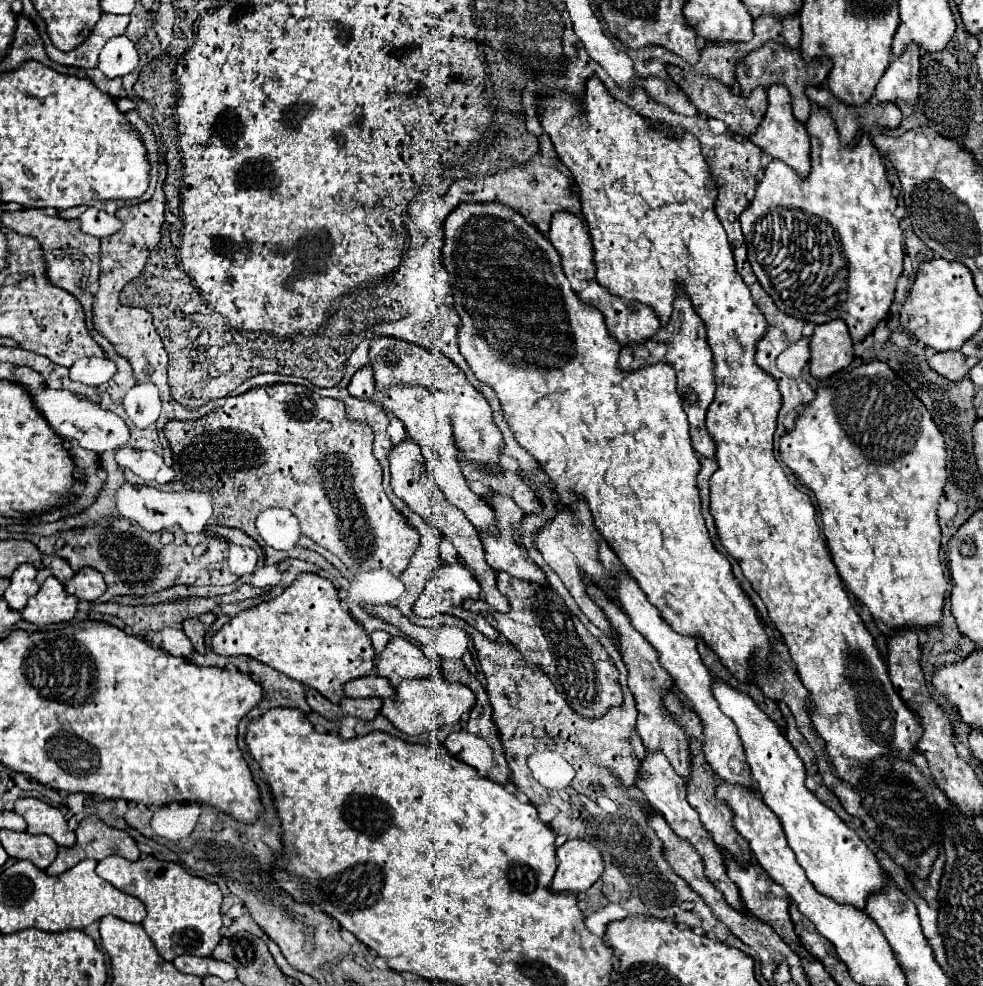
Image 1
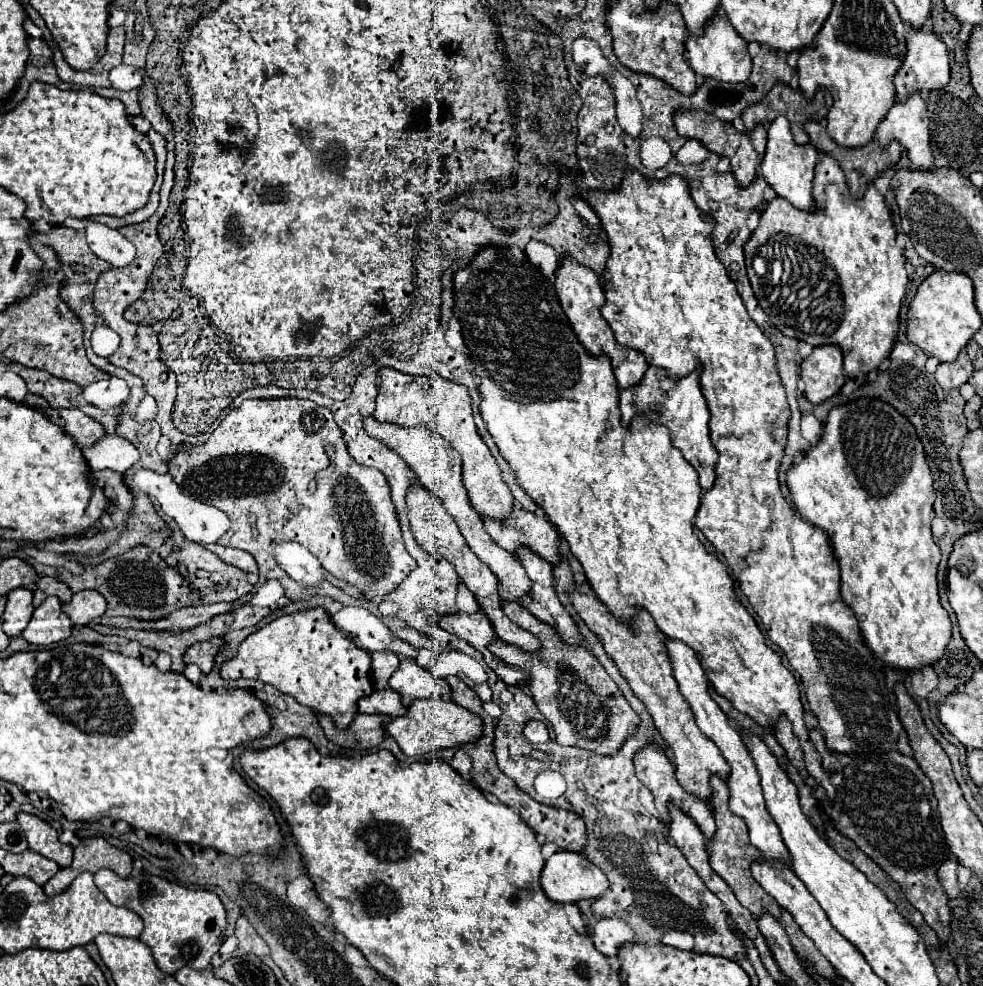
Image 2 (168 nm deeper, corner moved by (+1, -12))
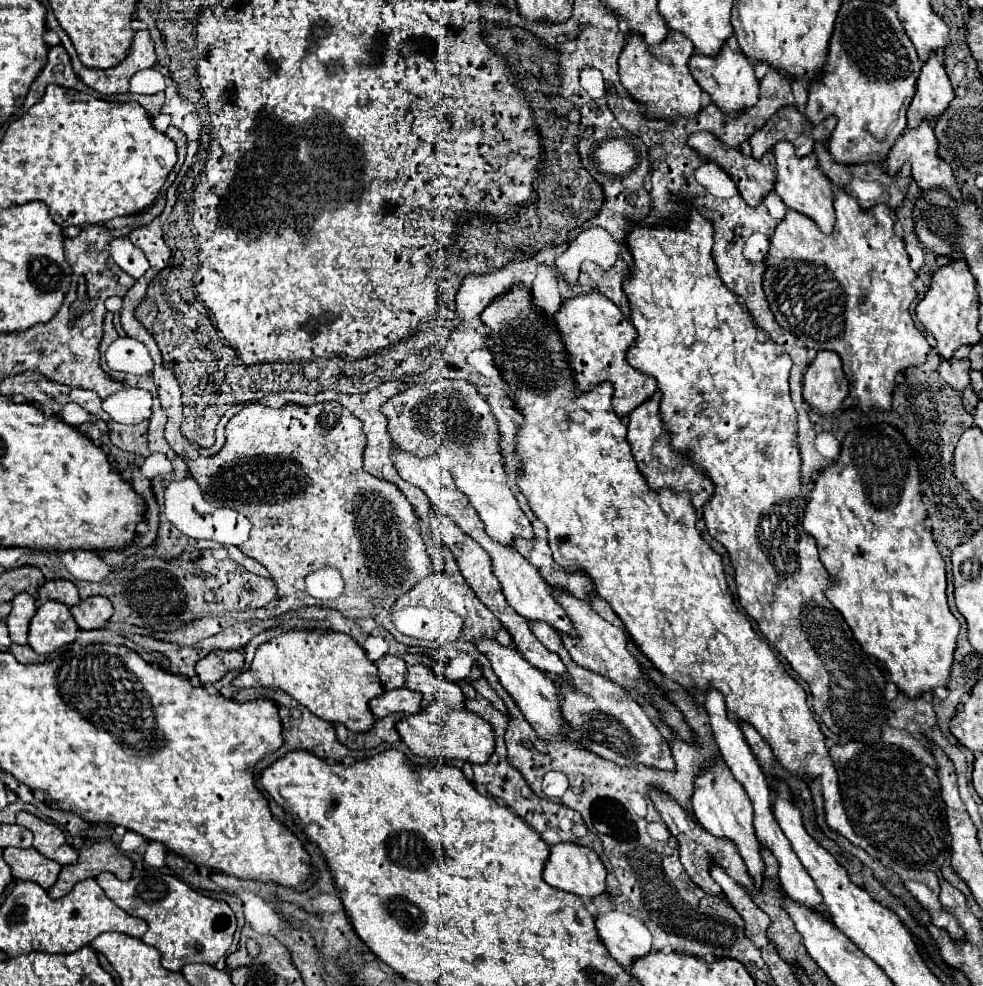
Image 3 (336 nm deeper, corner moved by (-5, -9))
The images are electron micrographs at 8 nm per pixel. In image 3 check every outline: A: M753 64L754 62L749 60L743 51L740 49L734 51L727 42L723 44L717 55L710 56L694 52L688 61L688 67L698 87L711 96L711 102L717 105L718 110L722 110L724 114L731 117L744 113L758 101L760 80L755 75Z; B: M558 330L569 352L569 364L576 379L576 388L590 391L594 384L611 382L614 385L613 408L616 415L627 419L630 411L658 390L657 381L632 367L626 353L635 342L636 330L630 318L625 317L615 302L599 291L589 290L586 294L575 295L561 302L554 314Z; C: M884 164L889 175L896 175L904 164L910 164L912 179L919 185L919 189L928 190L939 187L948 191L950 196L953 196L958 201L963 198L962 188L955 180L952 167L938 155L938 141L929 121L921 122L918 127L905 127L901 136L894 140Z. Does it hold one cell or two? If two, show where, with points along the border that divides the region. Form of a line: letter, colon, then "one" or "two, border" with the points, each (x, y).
A: one
B: one
C: one

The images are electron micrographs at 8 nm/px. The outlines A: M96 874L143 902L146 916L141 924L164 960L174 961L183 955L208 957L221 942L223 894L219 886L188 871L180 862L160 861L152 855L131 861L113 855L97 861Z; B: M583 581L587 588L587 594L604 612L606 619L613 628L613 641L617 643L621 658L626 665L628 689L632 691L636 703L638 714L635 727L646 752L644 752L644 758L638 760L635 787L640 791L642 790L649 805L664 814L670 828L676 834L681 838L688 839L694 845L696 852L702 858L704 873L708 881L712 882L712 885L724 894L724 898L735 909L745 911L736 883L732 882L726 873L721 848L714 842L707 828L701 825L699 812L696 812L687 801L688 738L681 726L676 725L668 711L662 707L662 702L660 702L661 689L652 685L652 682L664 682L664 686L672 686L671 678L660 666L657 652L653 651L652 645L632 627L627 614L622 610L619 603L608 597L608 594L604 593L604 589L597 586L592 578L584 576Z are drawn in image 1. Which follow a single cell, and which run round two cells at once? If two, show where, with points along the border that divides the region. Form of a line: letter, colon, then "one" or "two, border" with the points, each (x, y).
A: one
B: two, border (646, 749), (659, 749), (670, 762), (671, 767), (685, 778)

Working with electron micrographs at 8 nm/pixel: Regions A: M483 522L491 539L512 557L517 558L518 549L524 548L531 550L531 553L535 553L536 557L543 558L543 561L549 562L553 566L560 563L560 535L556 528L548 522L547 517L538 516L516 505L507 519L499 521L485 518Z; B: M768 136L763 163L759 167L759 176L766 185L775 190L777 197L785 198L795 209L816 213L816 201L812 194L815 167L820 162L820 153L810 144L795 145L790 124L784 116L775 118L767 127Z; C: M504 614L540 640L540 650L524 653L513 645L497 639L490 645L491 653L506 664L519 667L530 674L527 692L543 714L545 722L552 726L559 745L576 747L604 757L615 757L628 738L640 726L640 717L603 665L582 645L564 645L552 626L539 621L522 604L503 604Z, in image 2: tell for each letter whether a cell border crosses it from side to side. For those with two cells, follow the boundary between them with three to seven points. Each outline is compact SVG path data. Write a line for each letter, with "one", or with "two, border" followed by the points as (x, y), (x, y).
A: one
B: one
C: one

